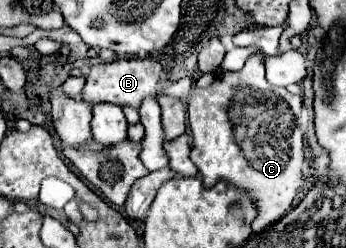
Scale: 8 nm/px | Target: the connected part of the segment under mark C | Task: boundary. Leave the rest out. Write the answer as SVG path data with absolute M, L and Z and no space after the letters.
M253 54L247 58L241 72L219 72L215 82L207 88L193 88L193 96L189 100L187 116L193 132L193 150L191 160L199 168L201 180L207 188L215 186L213 182L225 180L227 184L247 192L257 206L255 222L251 224L253 232L261 232L269 224L277 222L293 204L297 190L303 186L303 140L295 136L297 112L301 112L301 96L287 92L285 88L277 88L265 80L263 54Z

